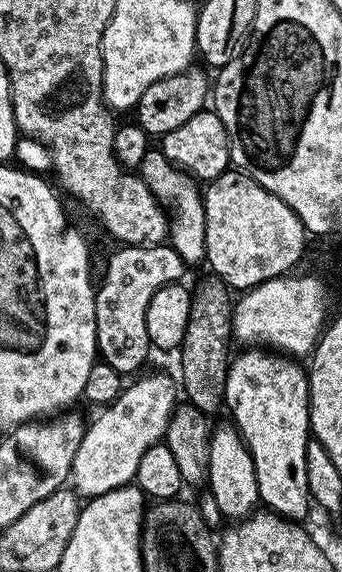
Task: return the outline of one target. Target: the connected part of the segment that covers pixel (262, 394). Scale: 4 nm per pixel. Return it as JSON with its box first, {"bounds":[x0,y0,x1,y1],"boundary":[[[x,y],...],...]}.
{"bounds":[224,349,311,521],"boundary":[[[245,349],[242,355],[232,360],[227,373],[224,410],[229,410],[232,426],[236,427],[241,440],[247,445],[247,449],[251,453],[251,461],[255,465],[255,481],[257,482],[257,498],[268,510],[274,511],[275,514],[281,515],[284,519],[294,521],[305,521],[309,515],[309,507],[311,508],[311,496],[309,493],[309,482],[307,481],[307,445],[311,442],[311,432],[309,430],[309,376],[306,368],[301,367],[296,358],[290,357],[284,353],[270,353],[265,349]]]}

